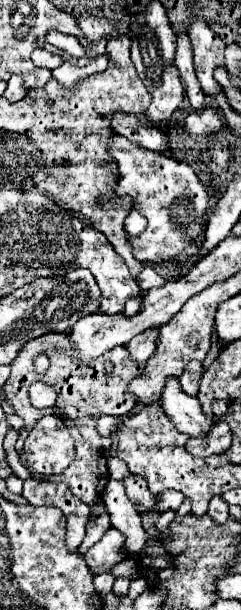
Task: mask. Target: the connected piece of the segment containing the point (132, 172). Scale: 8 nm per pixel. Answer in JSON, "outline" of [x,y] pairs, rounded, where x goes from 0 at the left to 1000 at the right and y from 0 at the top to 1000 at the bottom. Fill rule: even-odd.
{"outline":[[[481,218],[465,221],[448,251],[465,251],[465,261],[498,277],[481,320],[548,323],[556,343],[614,359],[606,379],[573,389],[535,390],[556,421],[589,431],[672,431],[755,415],[855,372],[863,316],[805,287],[797,274],[714,257],[581,244]]]}

